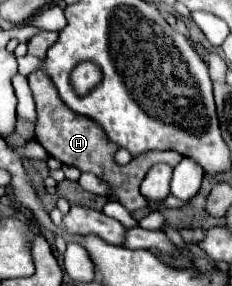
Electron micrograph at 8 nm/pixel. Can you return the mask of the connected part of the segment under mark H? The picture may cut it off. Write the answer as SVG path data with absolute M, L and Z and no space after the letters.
M35 71L29 77L29 87L33 91L35 97L35 105L37 105L37 127L35 127L35 139L47 149L47 153L55 159L59 159L65 165L75 165L81 171L93 173L99 179L107 181L113 185L113 197L123 203L129 211L141 209L147 205L147 199L141 195L139 185L145 177L145 173L155 165L155 163L169 163L171 167L179 165L179 161L183 159L177 151L163 151L159 155L155 153L143 153L143 161L133 161L129 165L117 165L115 163L115 153L117 153L117 145L111 143L105 135L105 131L101 129L101 125L97 125L93 119L85 117L85 115L75 115L59 97L57 87L53 85L53 81L43 73L43 71Z

